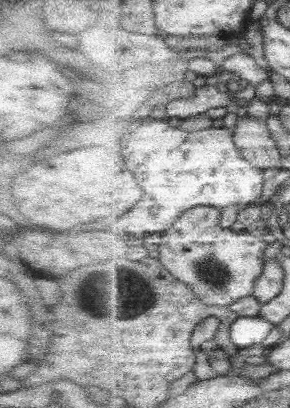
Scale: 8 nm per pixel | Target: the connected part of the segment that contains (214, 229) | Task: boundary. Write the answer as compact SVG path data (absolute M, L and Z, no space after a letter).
M196 207L189 215L182 217L183 219L175 223L175 227L169 227L169 231L165 231L165 235L162 235L163 243L157 247L160 251L158 259L163 261L165 267L168 267L177 279L190 284L199 299L209 305L229 307L243 297L254 295L259 277L266 269L266 252L269 244L247 230L238 232L224 228L221 225L222 217L219 211L211 207Z

